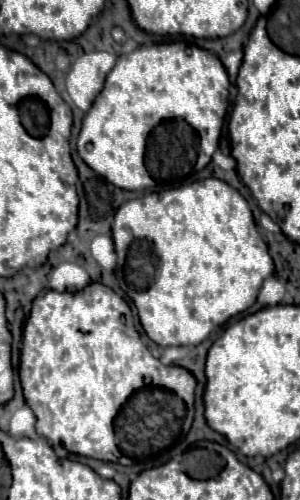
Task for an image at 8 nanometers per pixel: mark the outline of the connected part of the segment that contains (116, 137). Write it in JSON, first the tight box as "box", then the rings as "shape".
{"box":[78,41,230,189],"shape":[[[172,41],[138,47],[120,55],[104,89],[92,103],[78,135],[78,155],[96,173],[120,189],[150,189],[146,175],[146,135],[154,135],[158,123],[186,123],[202,139],[198,167],[206,167],[218,149],[224,117],[228,113],[230,79],[222,61],[194,43]]]}

